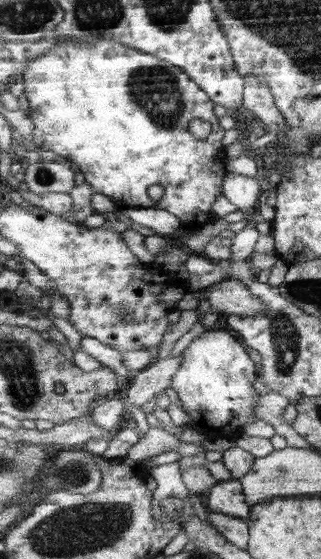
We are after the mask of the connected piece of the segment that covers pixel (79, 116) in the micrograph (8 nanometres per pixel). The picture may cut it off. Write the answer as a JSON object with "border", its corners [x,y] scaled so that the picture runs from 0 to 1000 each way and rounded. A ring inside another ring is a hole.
{"border":[[[315,68],[302,75],[240,75],[240,72],[202,70],[178,75],[165,89],[146,89],[128,100],[90,107],[84,125],[72,129],[65,141],[78,152],[75,170],[90,181],[90,206],[106,220],[103,245],[112,261],[121,267],[171,272],[184,279],[231,290],[262,309],[265,326],[283,331],[290,345],[318,345],[340,354],[346,352],[349,360],[374,372],[414,369],[526,376],[564,392],[561,406],[589,413],[623,410],[639,399],[676,390],[657,370],[664,370],[664,363],[676,360],[682,349],[695,351],[695,326],[710,311],[707,299],[701,299],[707,281],[695,263],[695,242],[701,242],[704,231],[682,224],[682,208],[670,202],[673,186],[667,181],[629,154],[583,134],[576,125],[508,107],[508,104],[452,95],[445,89],[402,86],[402,82],[389,82],[383,75],[371,75],[358,68]],[[601,213],[626,213],[657,222],[657,234],[639,249],[614,249],[589,234],[589,220]],[[470,331],[502,331],[511,336],[511,347],[489,360],[477,360],[464,352],[464,335]]]}

